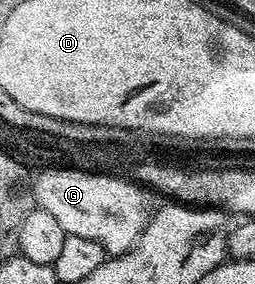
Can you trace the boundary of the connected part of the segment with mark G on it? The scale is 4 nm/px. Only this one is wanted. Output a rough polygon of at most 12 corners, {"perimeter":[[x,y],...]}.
{"perimeter":[[64,167],[38,199],[67,235],[110,257],[137,245],[146,187]]}

